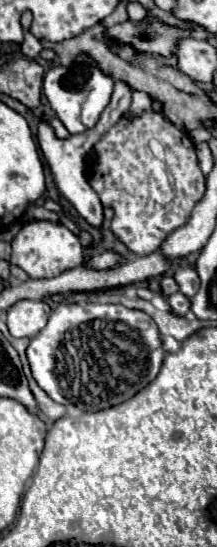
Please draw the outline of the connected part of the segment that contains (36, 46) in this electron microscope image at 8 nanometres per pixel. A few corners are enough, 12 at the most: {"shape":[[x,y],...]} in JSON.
{"shape":[[25,34],[21,52],[37,58],[41,42],[33,34]]}

